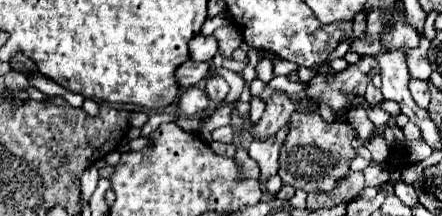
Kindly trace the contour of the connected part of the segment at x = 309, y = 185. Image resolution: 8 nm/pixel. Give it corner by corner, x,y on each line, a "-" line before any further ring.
296,110
290,118
290,132
280,150
280,178
282,184
292,188
300,188
304,192
330,192
340,178
350,172
350,162
356,156
352,148
352,140
356,138
356,130
348,122
326,122
318,110
304,112

